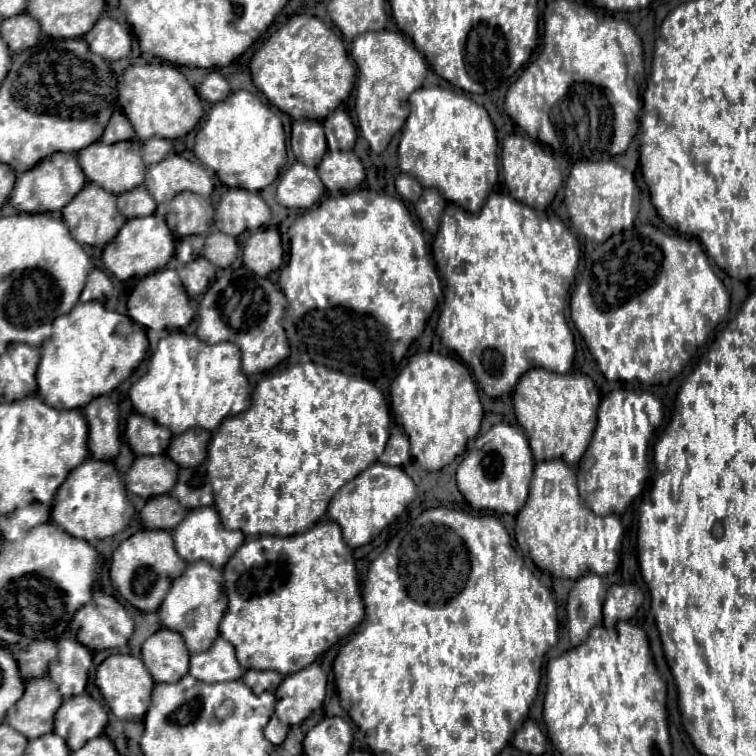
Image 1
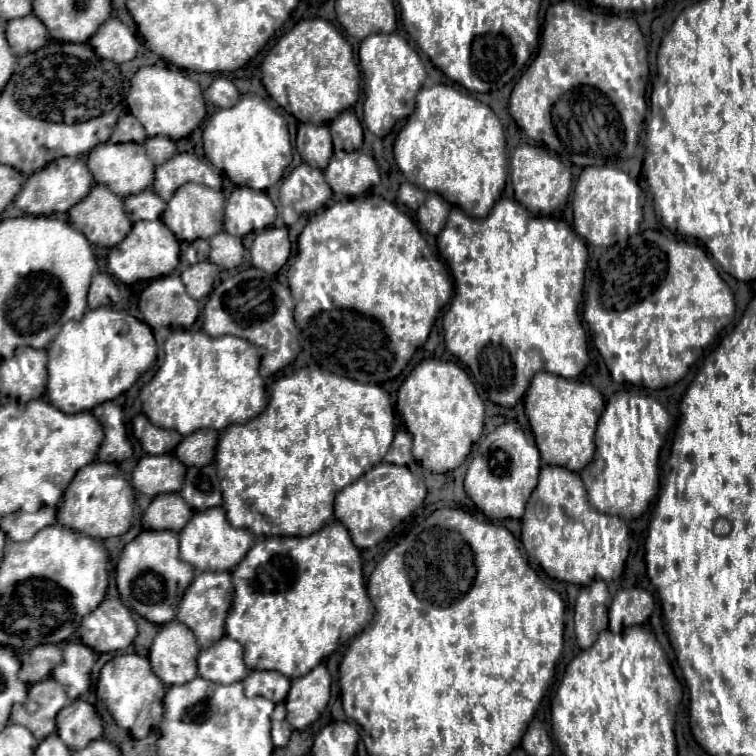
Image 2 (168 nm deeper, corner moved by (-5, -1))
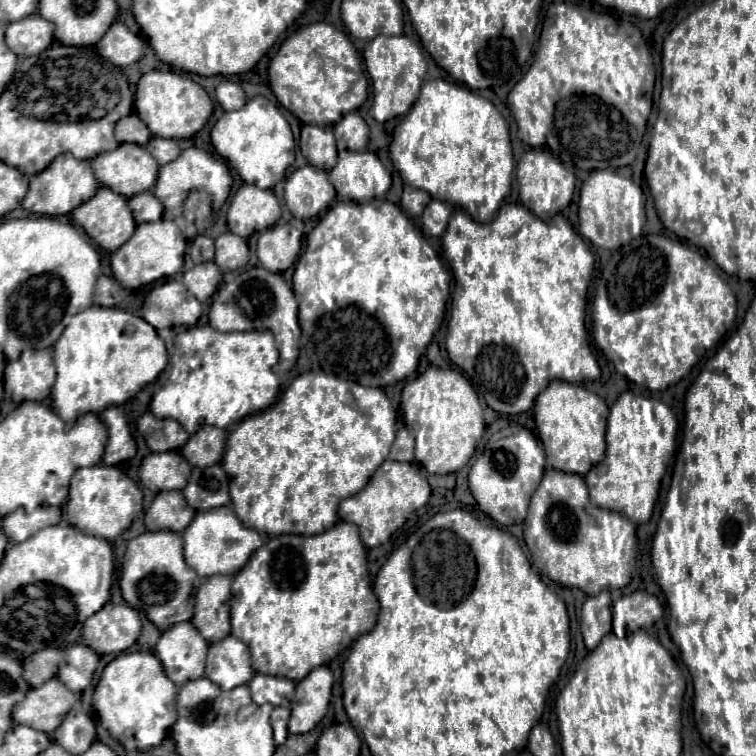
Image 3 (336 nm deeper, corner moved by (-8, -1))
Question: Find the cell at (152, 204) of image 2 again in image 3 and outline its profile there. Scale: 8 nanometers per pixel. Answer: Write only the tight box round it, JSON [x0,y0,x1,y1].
[129,192,163,224]

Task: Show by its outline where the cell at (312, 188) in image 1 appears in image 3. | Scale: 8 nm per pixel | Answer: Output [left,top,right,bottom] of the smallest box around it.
[285,164,335,220]

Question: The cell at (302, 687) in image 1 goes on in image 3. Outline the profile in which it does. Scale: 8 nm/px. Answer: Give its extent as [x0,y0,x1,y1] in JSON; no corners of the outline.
[291,666,333,734]

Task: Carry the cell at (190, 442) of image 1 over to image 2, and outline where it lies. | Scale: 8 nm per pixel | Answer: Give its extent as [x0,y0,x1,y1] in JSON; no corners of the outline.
[176,430,218,466]

